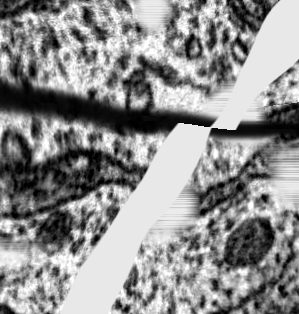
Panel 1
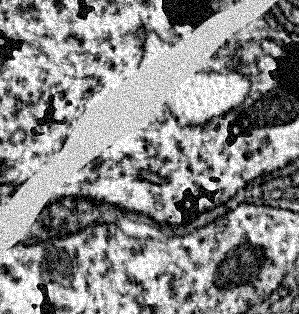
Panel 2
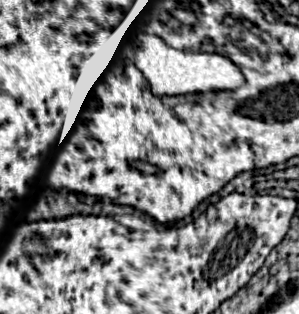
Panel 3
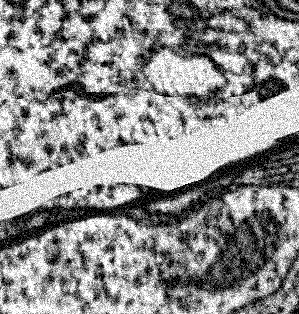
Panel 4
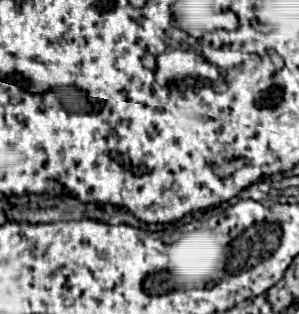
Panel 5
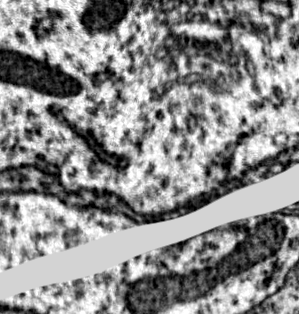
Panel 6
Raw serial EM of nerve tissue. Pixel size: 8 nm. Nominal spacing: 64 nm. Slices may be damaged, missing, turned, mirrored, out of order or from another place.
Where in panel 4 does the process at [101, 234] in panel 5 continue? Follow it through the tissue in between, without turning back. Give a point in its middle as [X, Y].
[112, 273]

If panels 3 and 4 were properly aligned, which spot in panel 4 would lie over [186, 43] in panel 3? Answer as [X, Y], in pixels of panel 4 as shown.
[187, 51]

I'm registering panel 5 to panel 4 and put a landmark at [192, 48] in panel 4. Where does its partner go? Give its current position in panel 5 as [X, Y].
[197, 47]

